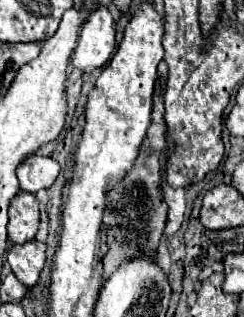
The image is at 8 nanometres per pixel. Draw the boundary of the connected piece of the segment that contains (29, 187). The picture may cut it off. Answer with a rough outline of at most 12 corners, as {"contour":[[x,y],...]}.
{"contour":[[27,157],[17,169],[21,191],[51,187],[59,163]]}

